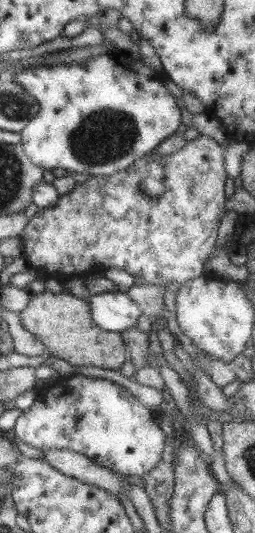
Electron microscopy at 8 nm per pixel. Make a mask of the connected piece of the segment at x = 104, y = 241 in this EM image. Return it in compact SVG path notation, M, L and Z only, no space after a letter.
M198 136L193 141L186 142L177 152L169 153L167 156L159 156L153 150L146 155L140 156L125 168L115 172L111 176L90 177L86 182L77 183L69 194L58 196L58 202L51 208L40 208L28 219L27 224L18 238L23 243L23 258L28 266L41 268L45 272L59 272L61 274L83 274L99 272L108 268L118 268L125 270L133 277L141 276L143 282L156 285L167 283L179 283L180 285L187 280L197 278L202 272L203 263L211 256L214 243L217 237L217 227L220 218L224 215L223 209L226 205L224 196L224 183L226 173L223 166L223 141L211 138L210 136Z

